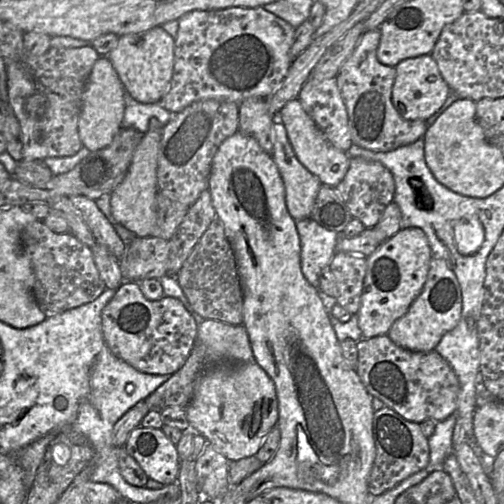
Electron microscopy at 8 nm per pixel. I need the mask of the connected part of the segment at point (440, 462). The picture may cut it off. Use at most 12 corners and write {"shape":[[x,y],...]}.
{"shape":[[456,413],[437,422],[428,438],[429,474],[453,454]]}

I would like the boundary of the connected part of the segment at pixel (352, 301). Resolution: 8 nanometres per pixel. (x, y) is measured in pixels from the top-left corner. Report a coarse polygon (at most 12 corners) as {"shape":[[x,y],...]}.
{"shape":[[337,251],[336,302],[360,308],[367,257]]}

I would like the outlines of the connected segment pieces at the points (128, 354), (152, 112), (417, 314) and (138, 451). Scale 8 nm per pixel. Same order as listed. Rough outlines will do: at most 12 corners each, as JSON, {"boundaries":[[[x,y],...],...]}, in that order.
{"boundaries":[[[124,281],[102,310],[109,350],[175,373],[197,340],[179,299]],[[125,91],[122,128],[145,133],[150,118],[166,125],[176,113],[159,103],[140,103]],[[433,257],[422,291],[387,335],[429,352],[461,317],[462,293]],[[136,427],[124,447],[148,478],[177,482],[177,447],[161,428]]]}

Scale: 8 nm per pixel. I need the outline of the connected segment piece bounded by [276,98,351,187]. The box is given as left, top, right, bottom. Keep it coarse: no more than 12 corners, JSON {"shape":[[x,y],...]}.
{"shape":[[298,98],[276,115],[298,160],[336,187],[350,156],[335,147]]}

